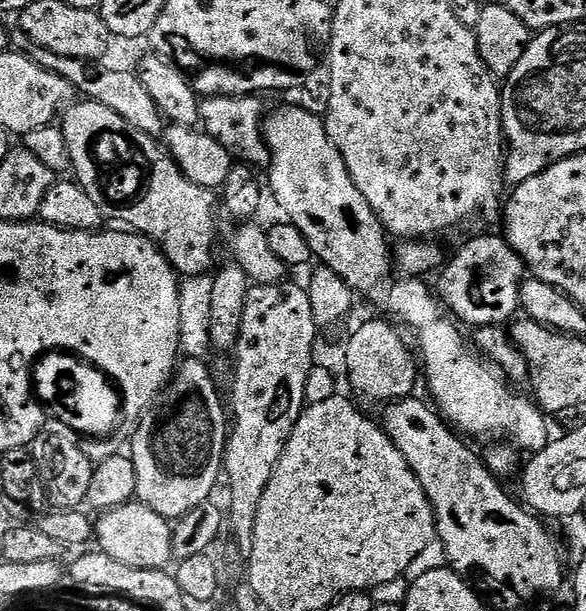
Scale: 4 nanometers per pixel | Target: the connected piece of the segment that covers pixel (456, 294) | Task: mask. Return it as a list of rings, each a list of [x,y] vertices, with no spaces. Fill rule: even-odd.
[[[503,235],[476,236],[473,240],[466,241],[453,256],[451,253],[447,257],[446,263],[439,269],[439,276],[439,303],[447,311],[449,308],[464,324],[473,324],[476,328],[488,330],[493,326],[507,325],[520,312],[520,291],[522,290],[522,282],[526,278],[526,269],[524,260],[508,245],[508,241],[504,239]]]

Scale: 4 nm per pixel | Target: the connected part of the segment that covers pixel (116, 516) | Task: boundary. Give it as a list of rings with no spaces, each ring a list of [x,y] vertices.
[[[133,502],[101,511],[99,516],[94,524],[94,540],[100,543],[97,544],[99,551],[110,554],[110,558],[118,558],[118,562],[126,562],[126,566],[139,568],[167,569],[173,563],[173,525],[162,514],[154,514],[150,506]]]

